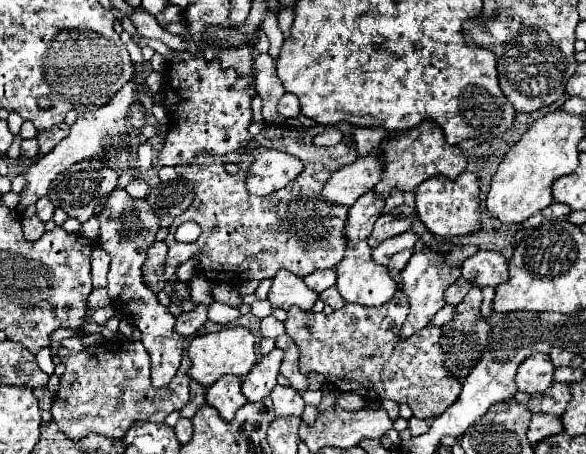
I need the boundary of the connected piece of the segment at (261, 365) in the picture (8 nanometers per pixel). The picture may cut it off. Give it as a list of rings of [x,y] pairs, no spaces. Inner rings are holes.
[[[276,348],[260,362],[256,362],[246,376],[242,376],[242,394],[246,396],[248,402],[260,402],[272,392],[272,388],[276,386],[280,360],[282,360],[282,350]]]

